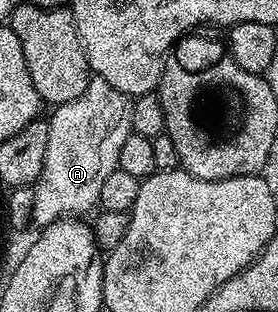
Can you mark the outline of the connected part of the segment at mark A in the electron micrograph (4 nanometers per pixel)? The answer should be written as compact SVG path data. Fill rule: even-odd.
M96 76L90 77L89 84L84 90L82 96L79 96L78 100L69 101L67 104L63 104L56 107L52 112L53 116L48 119L49 130L48 130L48 142L47 142L47 156L44 157L44 168L37 178L37 181L33 185L34 202L32 204L32 221L38 222L38 227L44 228L49 226L59 218L81 216L83 212L89 211L93 206L94 208L99 204L99 191L103 188L103 181L111 174L113 170L117 169L119 160L119 151L123 146L123 142L127 136L132 133L131 124L131 112L133 111L132 97L123 92L119 92L113 85L109 84L102 78Z

